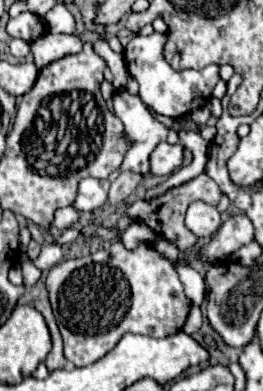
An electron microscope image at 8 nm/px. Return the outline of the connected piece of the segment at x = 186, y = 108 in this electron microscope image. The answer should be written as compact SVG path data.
M153 32L151 36L137 34L127 46L125 46L125 60L129 74L139 82L139 96L141 100L155 110L157 114L163 114L173 120L181 120L183 116L199 110L205 106L211 98L211 92L215 84L219 82L219 66L211 64L203 70L183 70L175 72L165 60L163 60L163 46L167 42L165 34Z

